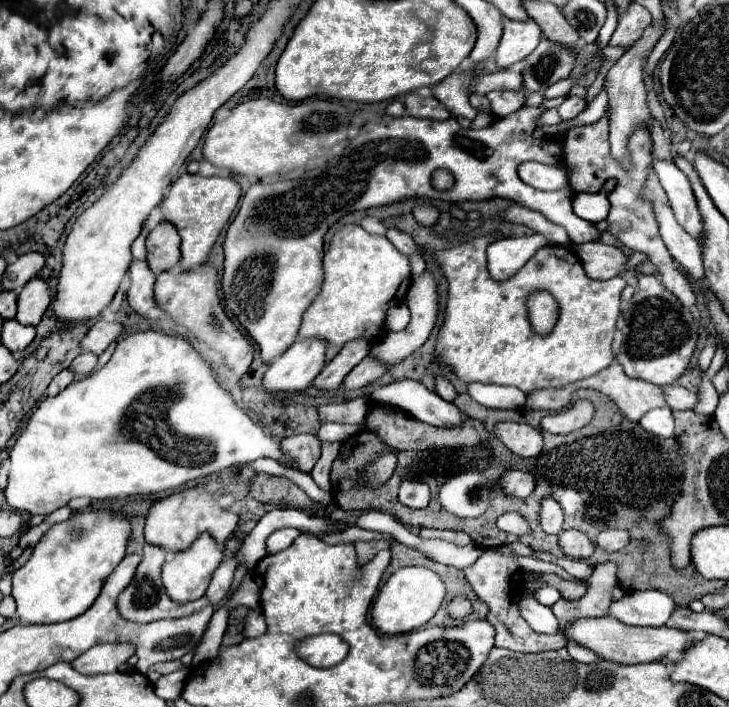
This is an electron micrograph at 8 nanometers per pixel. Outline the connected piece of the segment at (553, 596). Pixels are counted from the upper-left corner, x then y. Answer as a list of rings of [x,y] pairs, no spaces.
[[[543,587],[543,589],[537,591],[537,601],[543,603],[543,605],[547,605],[547,607],[553,607],[553,603],[557,603],[559,597],[561,597],[559,591],[553,589],[553,587]]]

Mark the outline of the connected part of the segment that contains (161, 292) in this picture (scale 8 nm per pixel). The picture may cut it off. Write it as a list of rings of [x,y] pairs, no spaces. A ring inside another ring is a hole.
[[[203,263],[189,271],[163,271],[155,281],[155,299],[157,303],[175,319],[175,323],[187,327],[195,337],[209,343],[213,349],[219,349],[225,357],[225,363],[233,367],[233,377],[241,379],[241,375],[249,369],[253,361],[253,343],[251,339],[231,321],[223,307],[223,299],[219,297],[219,277],[217,269],[211,263]]]

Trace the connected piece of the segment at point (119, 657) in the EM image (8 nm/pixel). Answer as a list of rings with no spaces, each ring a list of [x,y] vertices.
[[[101,643],[85,651],[73,661],[73,667],[83,675],[115,673],[137,651],[135,643]]]

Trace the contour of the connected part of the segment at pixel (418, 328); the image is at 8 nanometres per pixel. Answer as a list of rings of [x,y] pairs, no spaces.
[[[425,271],[423,275],[413,279],[413,283],[411,283],[411,287],[407,291],[405,303],[407,303],[407,307],[411,311],[409,325],[403,331],[399,331],[399,333],[387,333],[387,337],[383,341],[379,341],[379,343],[375,343],[371,347],[371,353],[377,355],[377,359],[381,359],[389,367],[399,363],[399,361],[403,361],[407,355],[411,355],[415,349],[419,349],[427,341],[431,329],[435,327],[437,313],[439,313],[439,293],[437,293],[437,281],[435,281],[433,273]]]

